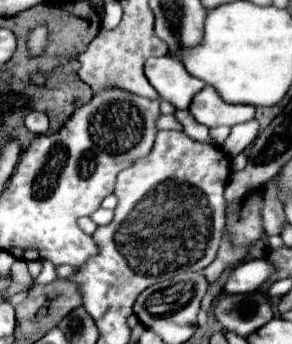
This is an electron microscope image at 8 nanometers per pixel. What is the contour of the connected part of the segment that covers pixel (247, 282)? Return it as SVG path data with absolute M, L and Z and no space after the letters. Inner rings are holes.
M256 259L242 263L234 269L230 279L226 281L226 293L254 293L260 291L264 283L274 275L274 265L268 259Z

